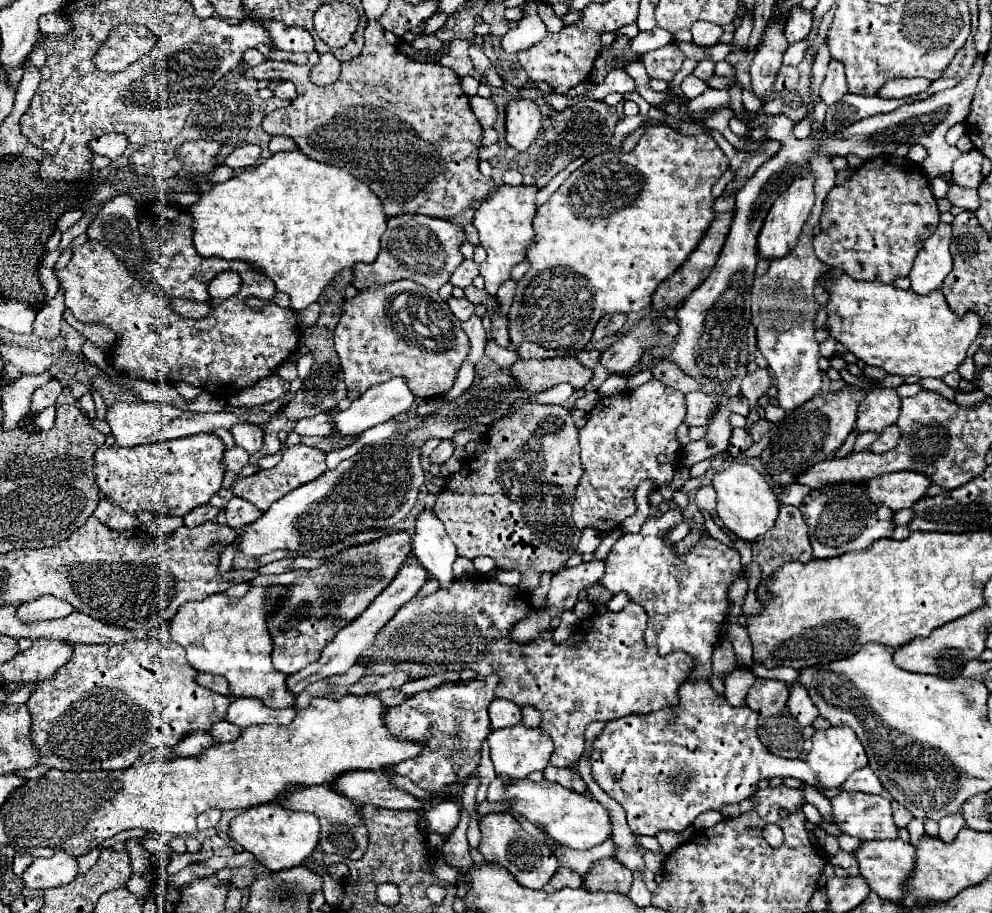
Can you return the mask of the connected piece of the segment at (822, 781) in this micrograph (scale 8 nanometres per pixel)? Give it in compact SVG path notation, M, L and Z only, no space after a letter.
M829 727L825 731L815 731L813 737L813 747L811 751L807 753L805 761L807 765L815 771L817 775L817 781L823 789L833 789L833 787L841 787L845 783L845 779L867 765L867 755L865 755L865 749L861 745L861 741L857 739L857 735L853 733L853 729L849 727Z

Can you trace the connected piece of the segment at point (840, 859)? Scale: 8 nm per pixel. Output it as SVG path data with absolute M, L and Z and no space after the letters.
M841 849L837 851L837 855L831 857L831 865L843 867L849 877L853 877L853 875L859 873L859 869L857 869L857 859L853 857L853 853L847 853L847 851L841 851Z

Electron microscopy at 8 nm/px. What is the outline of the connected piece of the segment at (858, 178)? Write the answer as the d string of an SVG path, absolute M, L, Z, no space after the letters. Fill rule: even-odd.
M885 155L867 161L847 183L835 185L829 191L827 207L821 213L821 233L813 239L817 257L821 257L825 265L841 267L849 277L861 281L893 283L897 277L905 277L911 271L915 255L925 243L925 237L929 237L939 225L937 201L927 181L929 179L921 175L921 167L909 159ZM893 161L905 161L905 169Z

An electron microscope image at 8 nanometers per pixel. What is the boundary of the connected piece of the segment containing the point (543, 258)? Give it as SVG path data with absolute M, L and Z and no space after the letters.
M661 123L649 127L633 151L629 151L629 153L609 151L609 153L589 159L579 169L575 169L563 181L563 185L549 197L549 201L543 203L541 207L537 207L537 213L533 219L537 239L535 239L535 245L527 253L527 259L531 261L531 269L523 275L523 279L517 281L517 293L515 293L513 305L509 309L509 337L511 337L511 345L517 349L521 359L547 359L547 357L575 355L581 349L585 349L597 321L605 313L631 313L631 311L645 309L651 301L651 295L659 287L659 283L665 281L667 277L671 277L685 263L685 259L697 249L697 245L703 239L703 235L707 233L709 225L717 217L717 213L713 211L711 189L727 169L729 169L729 159L725 157L725 153L717 145L717 141L711 137L711 133L703 133L697 137L681 137L671 127L661 125Z

